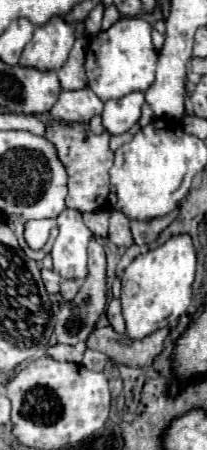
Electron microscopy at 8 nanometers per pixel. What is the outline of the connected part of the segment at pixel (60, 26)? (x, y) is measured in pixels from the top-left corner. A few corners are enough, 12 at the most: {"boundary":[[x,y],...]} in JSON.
{"boundary":[[63,18],[37,26],[19,66],[41,72],[67,62],[75,36]]}

